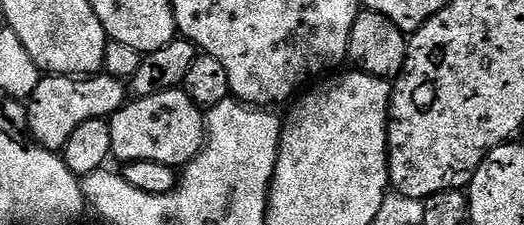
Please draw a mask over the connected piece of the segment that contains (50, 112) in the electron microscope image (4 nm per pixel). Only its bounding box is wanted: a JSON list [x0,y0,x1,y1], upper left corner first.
[27,72,126,152]

